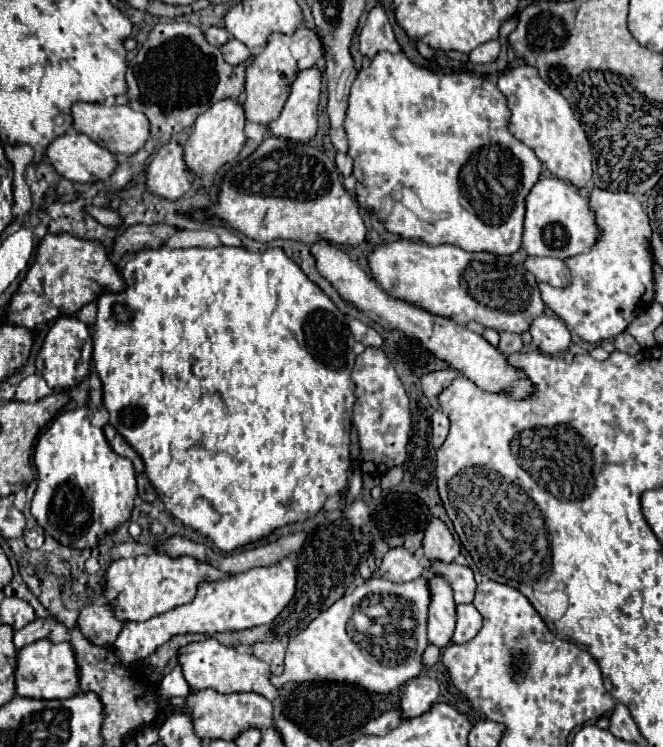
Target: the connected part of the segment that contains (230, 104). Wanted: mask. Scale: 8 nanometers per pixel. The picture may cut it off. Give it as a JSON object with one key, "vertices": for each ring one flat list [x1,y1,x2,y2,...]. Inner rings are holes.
{"vertices":[[221,99,201,113,193,125,193,131,185,143,185,161,191,171,197,173,197,185,207,187,213,181,213,173,235,159,245,145,245,111,241,99]]}

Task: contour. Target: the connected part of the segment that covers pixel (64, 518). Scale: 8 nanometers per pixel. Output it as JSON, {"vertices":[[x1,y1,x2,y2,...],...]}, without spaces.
{"vertices":[[89,407,61,413,39,437,33,455,39,485,31,515,47,535,73,549,97,547,101,537,113,533,131,517,137,499,133,465,109,447,103,431,91,419]]}

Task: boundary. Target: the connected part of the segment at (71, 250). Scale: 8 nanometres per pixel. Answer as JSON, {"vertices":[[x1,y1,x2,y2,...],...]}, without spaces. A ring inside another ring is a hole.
{"vertices":[[69,233,45,235,35,257,37,259,29,267,7,309,7,321,13,325,35,329,35,325,41,325,45,321,63,315,75,315,83,307,83,303,87,305,97,301,99,293,117,293,125,289,121,273,109,259,109,249,99,241,79,239]]}

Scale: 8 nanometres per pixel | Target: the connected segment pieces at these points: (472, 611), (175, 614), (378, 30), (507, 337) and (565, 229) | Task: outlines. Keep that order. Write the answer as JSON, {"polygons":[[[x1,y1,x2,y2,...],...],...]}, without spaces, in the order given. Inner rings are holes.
{"polygons":[[[457,605,457,629,453,635,453,643,467,643,471,641,481,629,481,613,475,605]],[[283,559,271,567,249,569,225,581,201,583,201,587,197,589,197,599,193,599,193,603,177,607,177,611,169,611,169,615,157,615,157,619,147,619,145,623,125,623,121,635,115,641,115,655,117,659,121,659,121,663,135,667,175,635,185,633,213,635,221,631,241,631,257,625,267,625,293,599,295,577,297,573,291,559]],[[377,5,369,11,367,21,361,29,359,41,361,41,361,53,369,59,373,59,379,51,397,53,401,49,393,35,393,27,391,27,381,5]],[[501,333,501,341,499,341,499,349,505,353,505,355,511,355,511,353,517,353,523,349,523,343,521,343,521,337,519,335,513,335,513,333]],[[557,177,539,179,525,199,525,225,523,225,523,249,537,257,567,259,589,251,597,239,597,225,589,211,587,197,581,197,577,187]]]}

